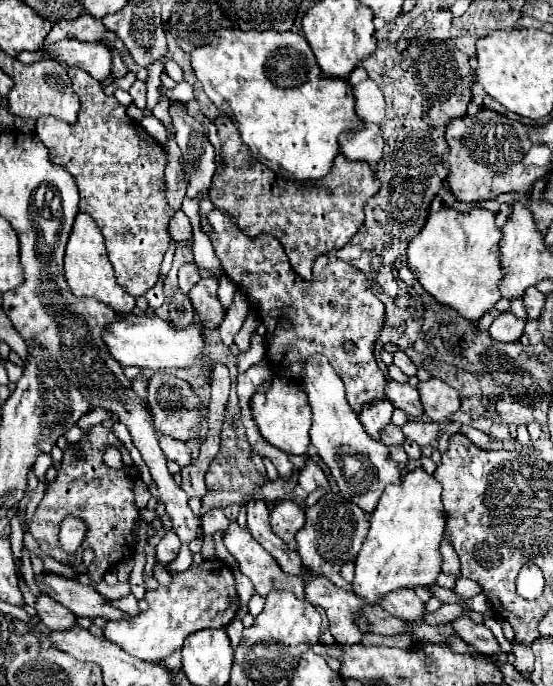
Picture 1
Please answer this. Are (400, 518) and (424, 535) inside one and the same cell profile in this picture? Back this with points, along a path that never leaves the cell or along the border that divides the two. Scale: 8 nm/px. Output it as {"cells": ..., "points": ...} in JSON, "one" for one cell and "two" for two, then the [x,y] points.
{"cells":"one","points":[[413,522]]}

